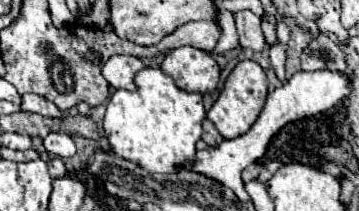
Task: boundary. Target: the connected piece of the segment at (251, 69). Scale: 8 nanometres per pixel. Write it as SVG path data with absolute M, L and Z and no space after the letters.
M243 60L233 68L229 78L225 80L225 86L223 86L217 102L207 112L207 118L215 124L215 128L219 130L219 134L223 138L237 138L255 124L259 112L263 110L265 98L267 98L267 86L269 86L269 80L257 62Z

